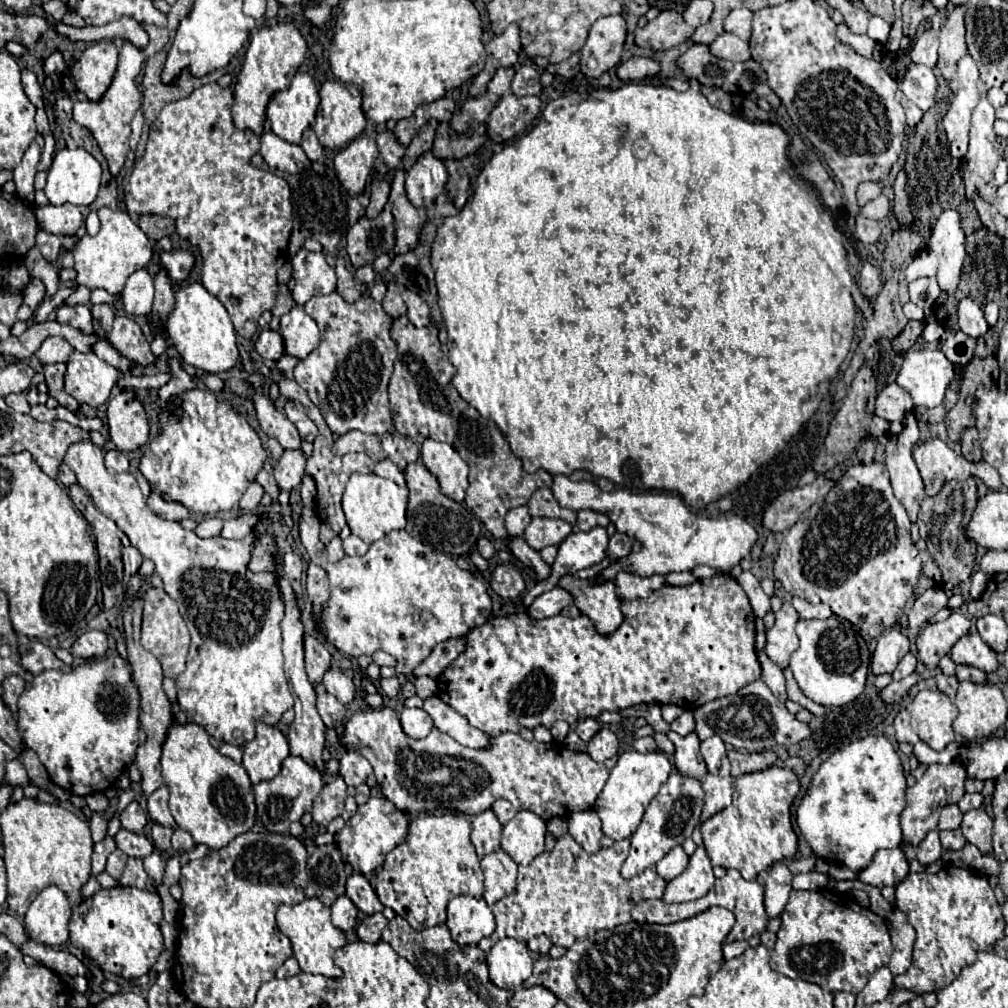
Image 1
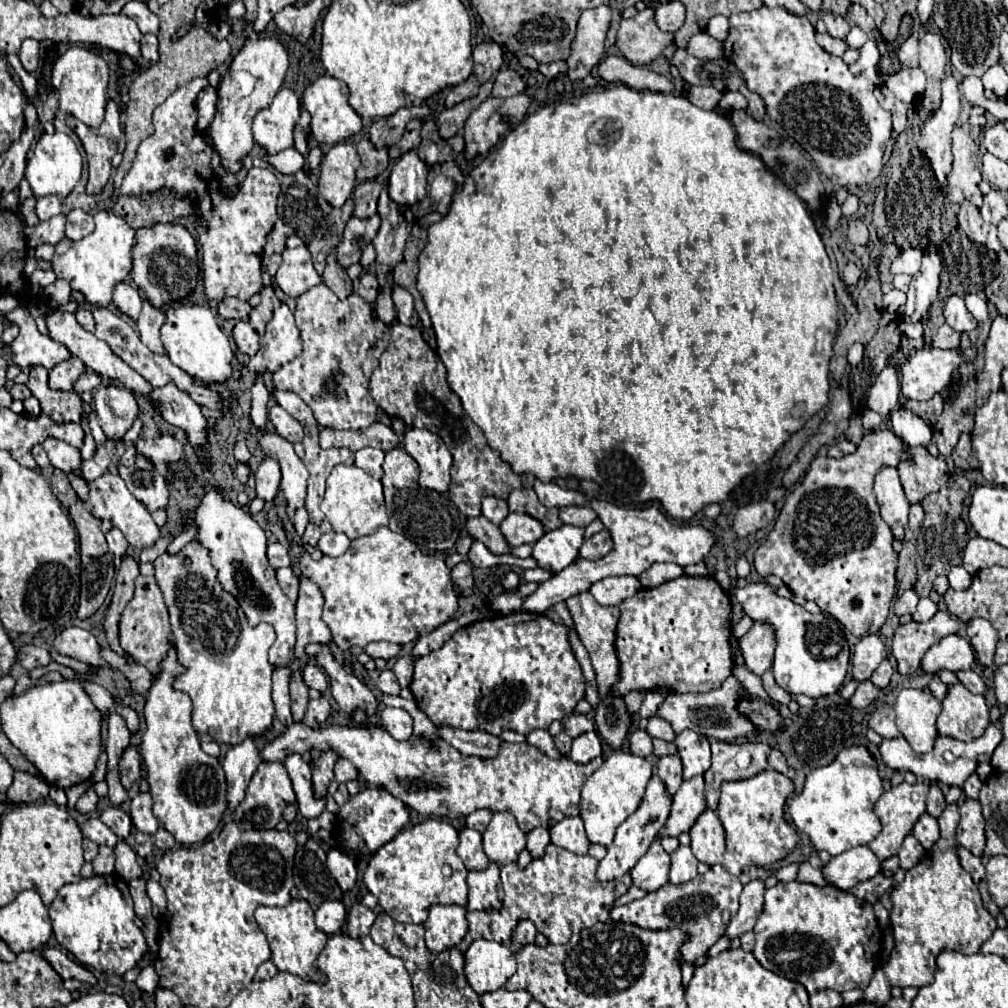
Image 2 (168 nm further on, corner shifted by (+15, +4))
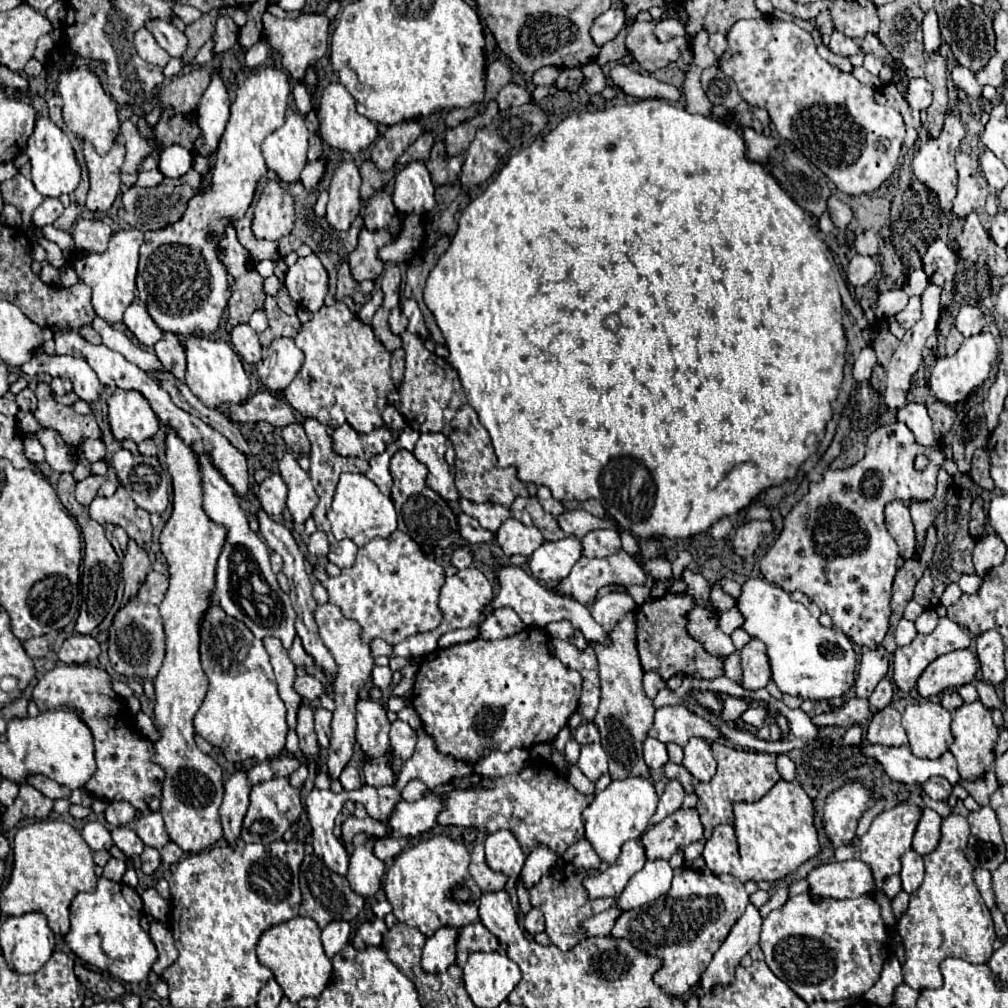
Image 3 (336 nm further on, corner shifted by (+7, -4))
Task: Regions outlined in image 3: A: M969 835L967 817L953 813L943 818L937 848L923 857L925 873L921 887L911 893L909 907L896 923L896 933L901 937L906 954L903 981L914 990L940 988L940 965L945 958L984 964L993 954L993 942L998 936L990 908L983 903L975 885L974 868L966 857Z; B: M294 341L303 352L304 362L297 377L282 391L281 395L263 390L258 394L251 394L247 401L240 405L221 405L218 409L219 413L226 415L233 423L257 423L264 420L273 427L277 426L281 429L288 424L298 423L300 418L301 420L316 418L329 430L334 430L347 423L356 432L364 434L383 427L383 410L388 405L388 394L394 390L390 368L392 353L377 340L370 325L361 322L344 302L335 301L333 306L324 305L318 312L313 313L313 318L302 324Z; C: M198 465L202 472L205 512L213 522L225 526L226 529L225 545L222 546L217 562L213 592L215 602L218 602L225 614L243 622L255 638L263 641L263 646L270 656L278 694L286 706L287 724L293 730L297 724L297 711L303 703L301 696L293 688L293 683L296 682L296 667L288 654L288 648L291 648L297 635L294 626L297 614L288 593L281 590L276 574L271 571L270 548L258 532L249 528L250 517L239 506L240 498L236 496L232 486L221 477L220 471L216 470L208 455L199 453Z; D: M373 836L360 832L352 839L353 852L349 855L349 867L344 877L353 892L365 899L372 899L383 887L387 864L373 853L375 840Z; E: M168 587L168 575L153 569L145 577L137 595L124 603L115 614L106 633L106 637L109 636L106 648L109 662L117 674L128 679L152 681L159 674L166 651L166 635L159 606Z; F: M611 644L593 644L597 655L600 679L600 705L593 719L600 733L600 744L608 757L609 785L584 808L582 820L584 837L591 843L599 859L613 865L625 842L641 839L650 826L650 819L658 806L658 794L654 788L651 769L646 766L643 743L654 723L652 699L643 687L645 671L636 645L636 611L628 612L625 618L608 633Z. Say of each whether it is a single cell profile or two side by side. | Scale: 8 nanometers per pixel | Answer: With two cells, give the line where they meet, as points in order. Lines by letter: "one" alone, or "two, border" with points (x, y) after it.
A: one
B: two, border (282, 395), (291, 407), (299, 418)
C: two, border (261, 639), (266, 636), (274, 636), (287, 649)
D: one
E: one
F: two, border (651, 778), (630, 776), (617, 778), (612, 781)

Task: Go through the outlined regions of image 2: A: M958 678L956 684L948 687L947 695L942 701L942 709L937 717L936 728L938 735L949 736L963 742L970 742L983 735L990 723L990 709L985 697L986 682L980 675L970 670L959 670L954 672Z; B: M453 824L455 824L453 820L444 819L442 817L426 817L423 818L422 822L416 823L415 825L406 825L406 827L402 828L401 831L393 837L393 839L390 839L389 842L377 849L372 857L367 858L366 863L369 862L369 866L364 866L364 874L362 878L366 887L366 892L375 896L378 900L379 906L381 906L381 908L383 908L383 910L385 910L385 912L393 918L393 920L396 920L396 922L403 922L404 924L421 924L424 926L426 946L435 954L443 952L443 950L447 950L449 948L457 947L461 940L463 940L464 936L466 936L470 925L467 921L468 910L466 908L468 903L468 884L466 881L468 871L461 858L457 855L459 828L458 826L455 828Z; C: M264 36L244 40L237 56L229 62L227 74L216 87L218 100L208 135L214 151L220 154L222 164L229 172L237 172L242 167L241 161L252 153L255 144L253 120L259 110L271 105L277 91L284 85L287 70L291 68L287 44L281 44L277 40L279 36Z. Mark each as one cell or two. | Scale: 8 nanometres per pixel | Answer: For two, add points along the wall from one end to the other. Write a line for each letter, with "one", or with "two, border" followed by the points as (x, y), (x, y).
A: two, border (958, 681), (974, 693), (982, 695)
B: two, border (465, 906), (456, 903), (434, 903), (428, 909), (423, 924)
C: one

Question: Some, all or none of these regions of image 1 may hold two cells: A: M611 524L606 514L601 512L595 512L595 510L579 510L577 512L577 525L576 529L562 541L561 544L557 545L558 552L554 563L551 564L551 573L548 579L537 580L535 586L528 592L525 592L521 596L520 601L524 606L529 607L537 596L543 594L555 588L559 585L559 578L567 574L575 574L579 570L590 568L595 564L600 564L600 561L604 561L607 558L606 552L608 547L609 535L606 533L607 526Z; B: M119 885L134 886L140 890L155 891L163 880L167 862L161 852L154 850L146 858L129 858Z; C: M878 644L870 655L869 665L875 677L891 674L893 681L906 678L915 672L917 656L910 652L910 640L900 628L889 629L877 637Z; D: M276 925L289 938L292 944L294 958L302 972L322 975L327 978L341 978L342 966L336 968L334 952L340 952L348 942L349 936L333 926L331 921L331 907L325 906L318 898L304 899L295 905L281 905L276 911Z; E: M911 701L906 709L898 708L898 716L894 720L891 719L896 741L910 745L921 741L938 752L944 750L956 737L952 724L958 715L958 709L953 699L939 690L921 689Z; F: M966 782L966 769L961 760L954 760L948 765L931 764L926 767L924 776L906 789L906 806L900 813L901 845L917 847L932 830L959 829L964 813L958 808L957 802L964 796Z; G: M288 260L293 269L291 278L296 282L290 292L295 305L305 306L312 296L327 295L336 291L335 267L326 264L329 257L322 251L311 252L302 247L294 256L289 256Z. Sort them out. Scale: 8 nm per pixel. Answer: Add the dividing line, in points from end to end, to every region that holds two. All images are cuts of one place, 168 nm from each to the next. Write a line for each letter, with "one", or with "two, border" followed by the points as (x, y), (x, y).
A: two, border (575, 529), (586, 531), (597, 525), (605, 529)
B: two, border (143, 859), (142, 865), (148, 879), (155, 888)
C: two, border (909, 650), (899, 660), (891, 674)
D: one
E: two, border (906, 709), (910, 717), (910, 725), (920, 740)
F: two, border (956, 803), (948, 803), (941, 810), (938, 818), (938, 828)
G: one

